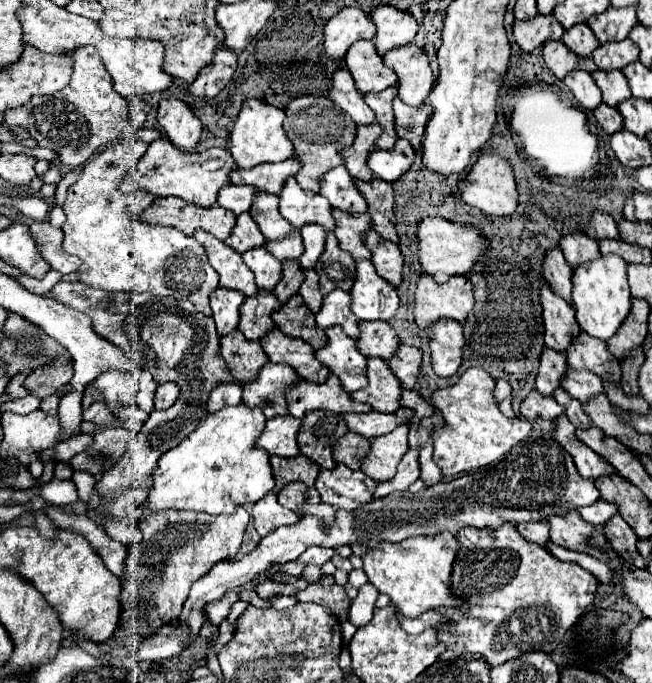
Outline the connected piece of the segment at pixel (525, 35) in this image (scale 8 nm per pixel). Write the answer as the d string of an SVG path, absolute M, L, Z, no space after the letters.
M537 15L531 21L515 21L513 25L513 39L525 53L539 49L547 39L561 39L563 33L563 25L553 15Z

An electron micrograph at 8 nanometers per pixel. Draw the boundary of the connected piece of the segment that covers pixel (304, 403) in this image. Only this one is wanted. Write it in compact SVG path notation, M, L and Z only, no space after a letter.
M331 375L321 385L301 381L299 385L287 389L287 401L289 401L289 413L293 417L303 417L305 411L313 411L313 409L327 409L333 413L373 411L371 405L353 401L351 395L343 389L339 377L335 377L335 375Z

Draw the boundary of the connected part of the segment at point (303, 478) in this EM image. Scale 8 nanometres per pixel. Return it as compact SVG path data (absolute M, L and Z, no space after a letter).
M297 455L291 459L271 457L271 467L273 467L273 477L277 481L277 485L273 489L275 493L293 481L301 481L307 487L315 487L315 479L321 471L321 467L305 455Z

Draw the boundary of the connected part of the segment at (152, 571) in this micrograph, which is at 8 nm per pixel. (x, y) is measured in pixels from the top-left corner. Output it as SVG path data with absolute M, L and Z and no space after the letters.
M145 503L137 507L139 529L143 539L129 549L129 573L123 579L121 591L121 621L115 631L115 639L139 647L145 635L151 635L167 621L179 617L181 605L187 599L189 587L211 569L217 561L237 555L243 533L249 523L249 513L243 507L235 507L231 515L209 515L191 511L151 511Z

